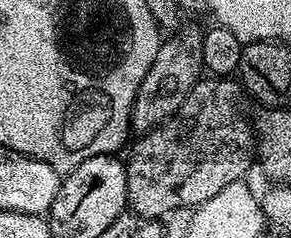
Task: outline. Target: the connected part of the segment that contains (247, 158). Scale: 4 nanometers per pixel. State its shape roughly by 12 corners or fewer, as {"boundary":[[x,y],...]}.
{"boundary":[[199,78],[129,148],[126,202],[158,221],[247,178],[233,78]]}

